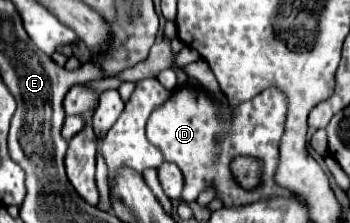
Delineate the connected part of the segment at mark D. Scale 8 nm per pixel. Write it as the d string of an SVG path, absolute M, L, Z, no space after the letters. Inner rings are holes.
M187 84L179 90L173 90L171 96L153 110L147 122L147 140L163 154L167 162L173 162L181 168L185 178L181 200L187 204L195 202L205 188L215 188L215 194L223 206L245 206L271 196L289 196L291 190L275 182L279 164L277 144L285 130L285 108L285 94L275 88L263 90L259 96L239 104L237 108L219 108L203 86ZM235 156L253 156L265 160L265 184L261 188L249 192L233 180L229 162Z

